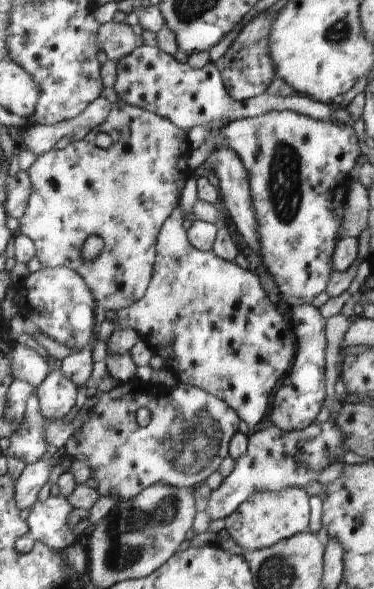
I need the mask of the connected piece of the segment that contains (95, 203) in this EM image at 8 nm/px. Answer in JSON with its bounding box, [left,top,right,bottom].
[17,100,191,312]

